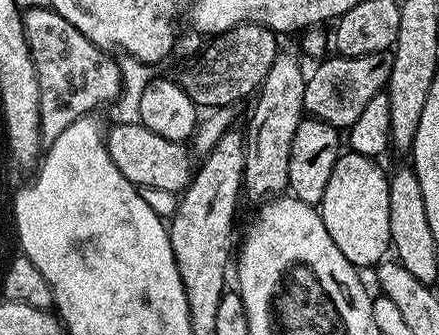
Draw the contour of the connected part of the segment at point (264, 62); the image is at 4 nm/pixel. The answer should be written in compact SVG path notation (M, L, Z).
M245 25L236 27L233 31L227 31L215 36L212 43L204 51L197 67L188 67L181 75L178 75L180 88L194 101L197 109L215 109L218 107L232 107L240 103L244 98L255 96L259 91L266 73L270 73L270 65L274 61L278 50L278 35L274 31L265 31L259 25Z

